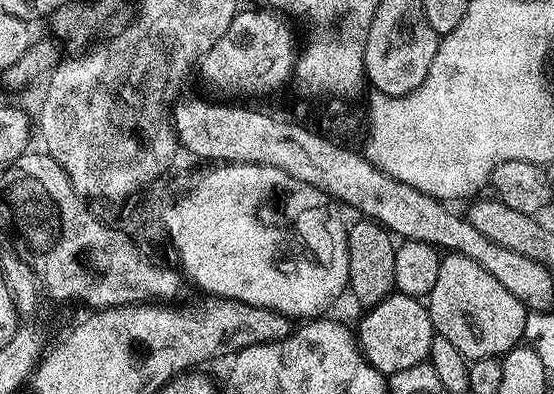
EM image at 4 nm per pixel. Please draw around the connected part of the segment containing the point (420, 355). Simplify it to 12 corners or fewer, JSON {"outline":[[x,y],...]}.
{"outline":[[395,291],[357,328],[367,362],[390,375],[427,361],[428,306]]}

